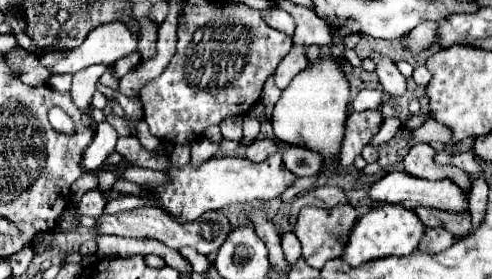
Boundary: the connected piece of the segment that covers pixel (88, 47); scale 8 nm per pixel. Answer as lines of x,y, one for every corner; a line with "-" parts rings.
114,21
107,23
107,25
101,25
101,27
95,27
85,43
77,49
71,49
67,53
57,53
57,51
51,51
51,53
45,53
45,55
39,55
37,59
43,63
45,69
49,69
51,73
77,73
93,63
101,63
101,65
113,65
117,59
125,57
125,55
131,55
137,51
137,45
139,45
139,37
135,33
129,31
129,27
120,21

